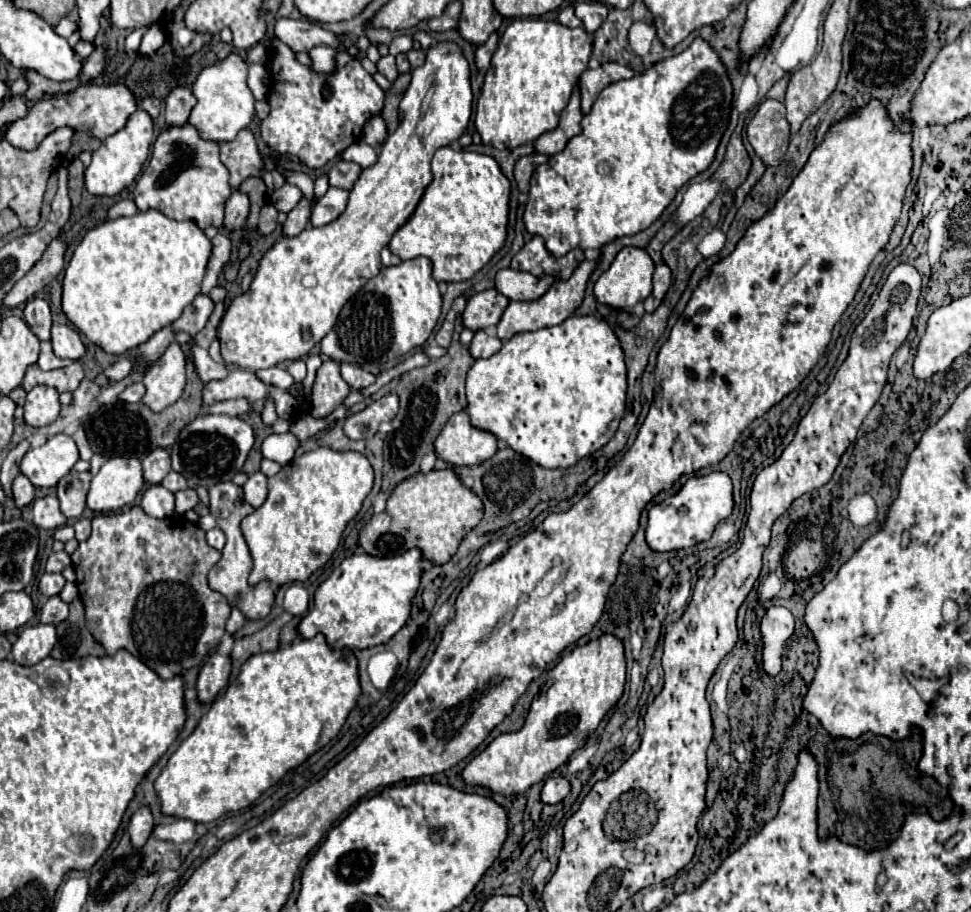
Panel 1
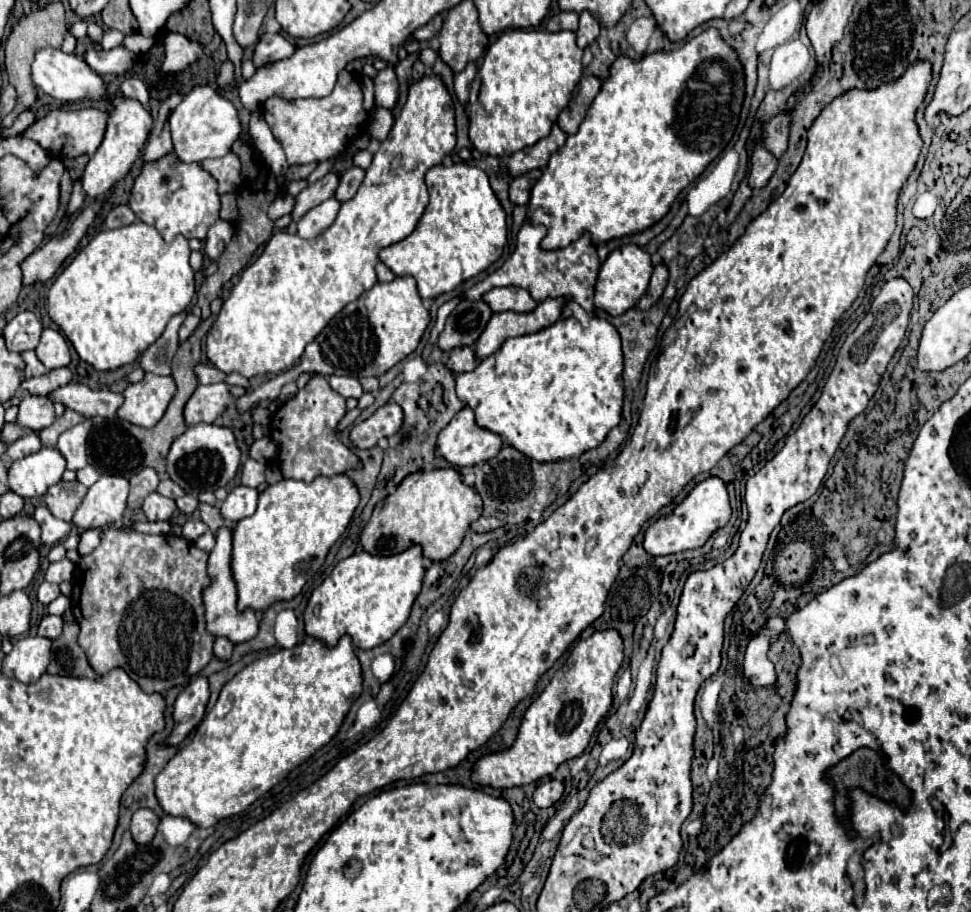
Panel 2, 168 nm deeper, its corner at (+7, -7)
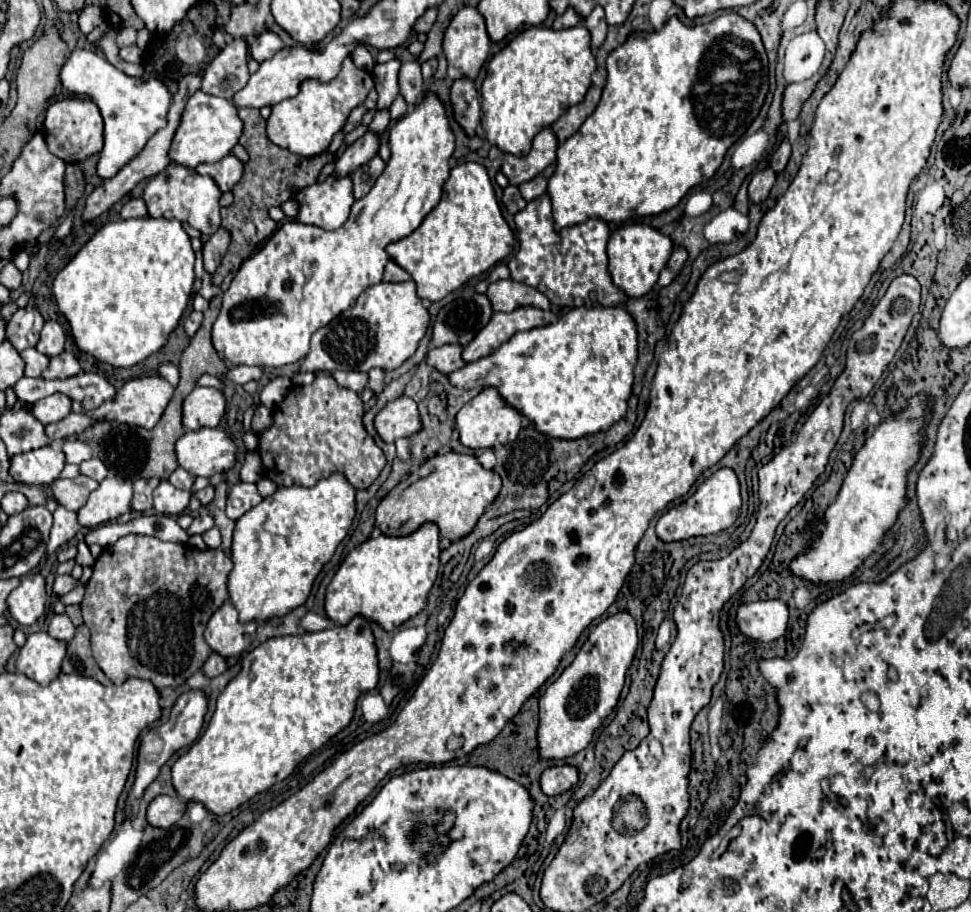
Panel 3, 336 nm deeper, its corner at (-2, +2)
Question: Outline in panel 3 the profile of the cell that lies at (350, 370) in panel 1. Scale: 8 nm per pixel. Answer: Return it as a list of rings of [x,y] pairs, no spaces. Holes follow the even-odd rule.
[[[334,371],[332,377],[336,379],[338,387],[352,389],[356,393],[362,393],[366,383],[368,383],[368,375],[362,373],[362,371]]]

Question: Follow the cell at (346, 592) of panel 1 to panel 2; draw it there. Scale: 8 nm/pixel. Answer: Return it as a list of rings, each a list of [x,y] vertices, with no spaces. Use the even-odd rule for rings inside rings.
[[[419,546],[387,558],[361,550],[341,560],[309,598],[305,608],[307,636],[325,642],[329,648],[337,646],[343,634],[349,634],[353,644],[363,650],[387,642],[407,622],[413,600],[421,590],[423,574],[423,554]]]

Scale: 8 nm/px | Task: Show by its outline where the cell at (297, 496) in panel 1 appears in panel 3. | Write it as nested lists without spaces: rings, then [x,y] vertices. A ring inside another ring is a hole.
[[[334,473],[328,479],[318,481],[314,487],[282,487],[272,497],[262,499],[260,505],[252,507],[246,515],[236,521],[232,539],[232,571],[228,575],[228,599],[238,611],[238,621],[266,621],[274,617],[284,617],[296,607],[300,607],[314,585],[314,579],[322,567],[332,559],[340,541],[348,535],[356,507],[354,507],[354,487],[346,481],[342,473]]]

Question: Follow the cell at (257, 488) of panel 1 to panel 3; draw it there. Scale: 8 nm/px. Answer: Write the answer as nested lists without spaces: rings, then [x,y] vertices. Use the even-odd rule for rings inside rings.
[[[238,483],[232,487],[228,493],[228,503],[226,503],[226,515],[230,519],[240,519],[246,511],[256,507],[262,501],[258,489],[254,483]]]

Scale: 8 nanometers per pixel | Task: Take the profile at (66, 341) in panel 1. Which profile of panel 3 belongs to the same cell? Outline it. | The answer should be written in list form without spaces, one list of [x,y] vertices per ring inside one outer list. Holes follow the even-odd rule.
[[[46,321],[40,331],[40,341],[36,349],[48,357],[56,357],[64,351],[64,341],[66,341],[64,329],[56,321]]]

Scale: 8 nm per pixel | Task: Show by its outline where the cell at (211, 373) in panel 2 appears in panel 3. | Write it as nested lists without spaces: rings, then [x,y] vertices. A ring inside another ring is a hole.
[[[238,365],[238,367],[232,367],[226,377],[232,379],[234,383],[248,383],[248,381],[260,381],[264,375],[264,371],[260,367],[246,367],[246,365]]]

